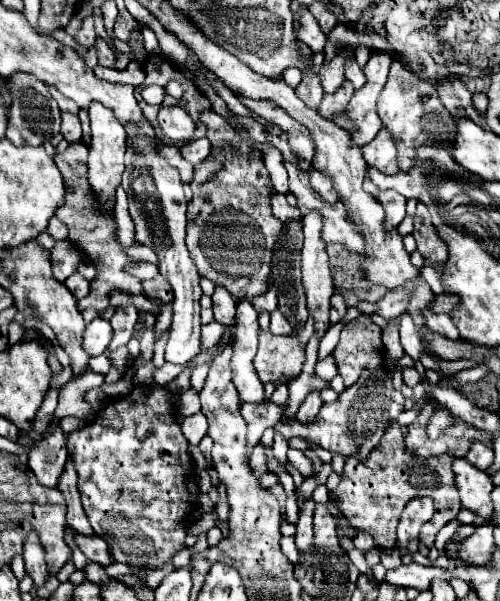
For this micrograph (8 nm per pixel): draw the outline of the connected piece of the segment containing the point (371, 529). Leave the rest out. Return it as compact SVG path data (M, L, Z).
M392 420L390 426L386 426L386 434L382 436L378 450L374 450L366 462L354 462L354 458L346 458L342 482L334 490L334 498L338 500L342 514L350 520L350 524L374 538L376 548L396 548L396 524L400 512L412 498L432 498L436 512L446 512L446 522L454 520L460 512L452 460L456 460L454 454L440 454L432 458L408 454L400 426Z

